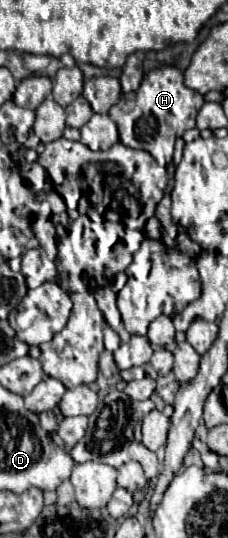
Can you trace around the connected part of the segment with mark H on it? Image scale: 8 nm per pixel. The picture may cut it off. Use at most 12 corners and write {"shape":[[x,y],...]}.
{"shape":[[151,69],[109,109],[119,141],[165,167],[205,97]]}

